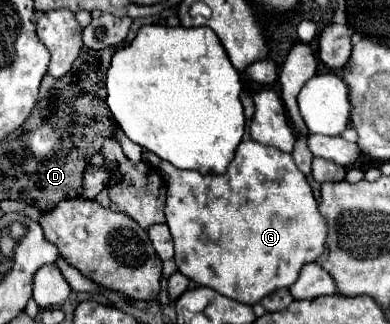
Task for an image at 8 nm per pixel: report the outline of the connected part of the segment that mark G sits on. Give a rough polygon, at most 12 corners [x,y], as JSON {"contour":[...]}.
{"contour":[[289,153],[165,161],[175,263],[255,305],[325,251]]}

